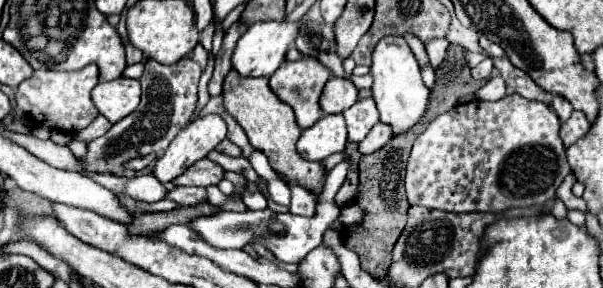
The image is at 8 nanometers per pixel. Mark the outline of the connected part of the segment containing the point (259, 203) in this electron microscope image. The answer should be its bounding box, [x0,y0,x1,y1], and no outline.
[242,192,268,210]

